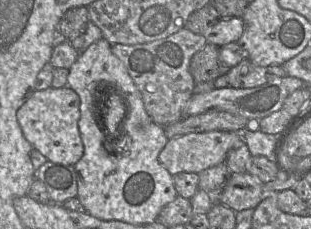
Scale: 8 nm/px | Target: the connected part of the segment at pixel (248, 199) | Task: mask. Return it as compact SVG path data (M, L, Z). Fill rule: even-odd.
M248 172L233 173L219 195L219 203L235 212L255 209L262 200L263 184Z

